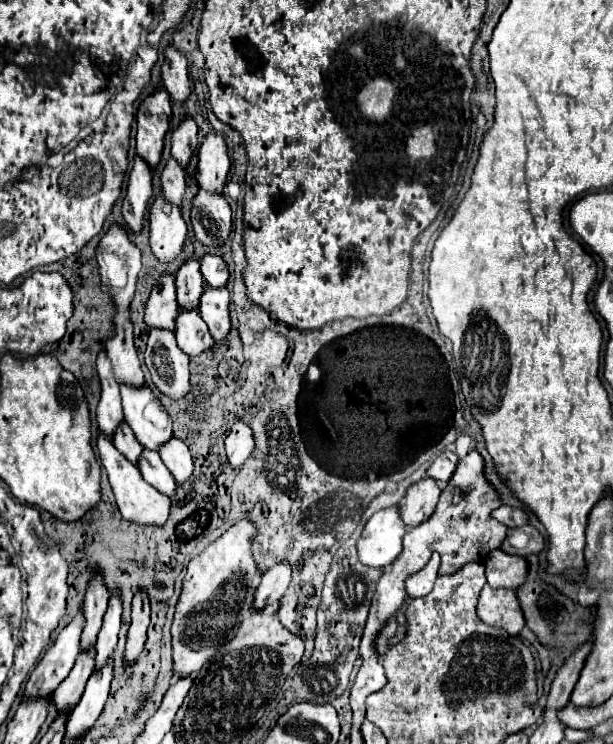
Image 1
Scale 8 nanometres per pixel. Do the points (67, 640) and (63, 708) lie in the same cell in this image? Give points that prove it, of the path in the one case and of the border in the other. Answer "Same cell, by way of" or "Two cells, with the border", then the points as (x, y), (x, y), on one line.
Two cells, with the border (50, 698), (60, 687), (61, 681), (64, 681), (65, 677), (68, 677), (68, 674), (72, 671), (79, 653)

